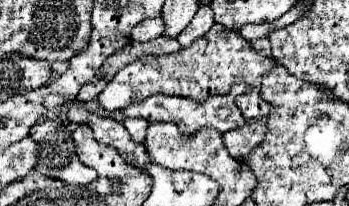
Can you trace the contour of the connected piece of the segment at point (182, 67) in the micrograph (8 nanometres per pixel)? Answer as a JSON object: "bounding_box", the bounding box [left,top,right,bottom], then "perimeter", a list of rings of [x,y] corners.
{"bounding_box":[98,24,278,118],"perimeter":[[[214,24],[204,36],[200,36],[190,46],[182,46],[178,52],[166,56],[140,56],[128,66],[124,66],[108,86],[98,94],[98,102],[104,110],[122,110],[134,102],[146,100],[150,94],[166,94],[166,96],[186,96],[196,102],[204,102],[214,94],[228,94],[232,84],[246,82],[252,84],[250,98],[236,98],[236,106],[242,110],[244,118],[264,118],[272,112],[272,106],[260,96],[262,76],[272,70],[278,62],[274,58],[264,58],[256,52],[248,40],[244,40],[238,32],[232,32],[220,24]]]}

